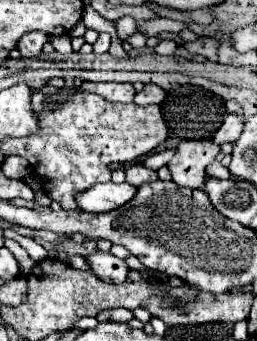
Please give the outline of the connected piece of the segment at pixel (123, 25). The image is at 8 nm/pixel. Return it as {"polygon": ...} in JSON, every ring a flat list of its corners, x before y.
{"polygon":[[121,17,121,19,117,21,117,37,119,37,121,41,125,41,125,39,129,39,133,33,135,33,135,19,133,19,133,17]]}

